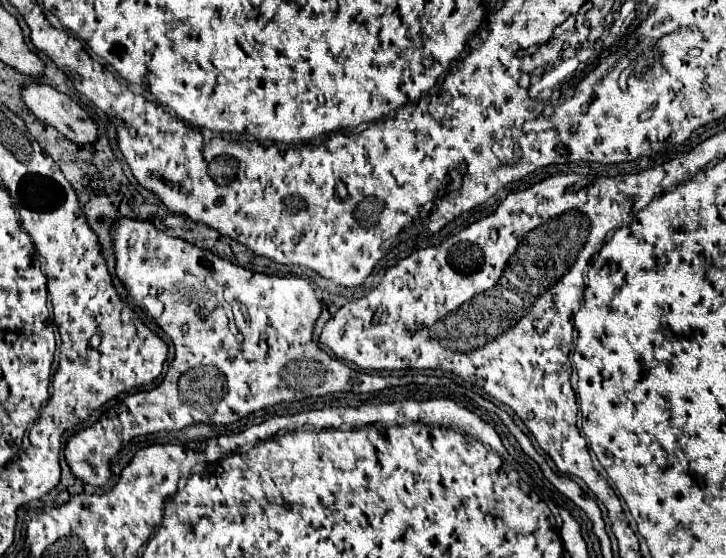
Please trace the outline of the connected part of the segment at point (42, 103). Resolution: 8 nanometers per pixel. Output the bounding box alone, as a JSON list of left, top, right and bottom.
[21,84,99,144]

